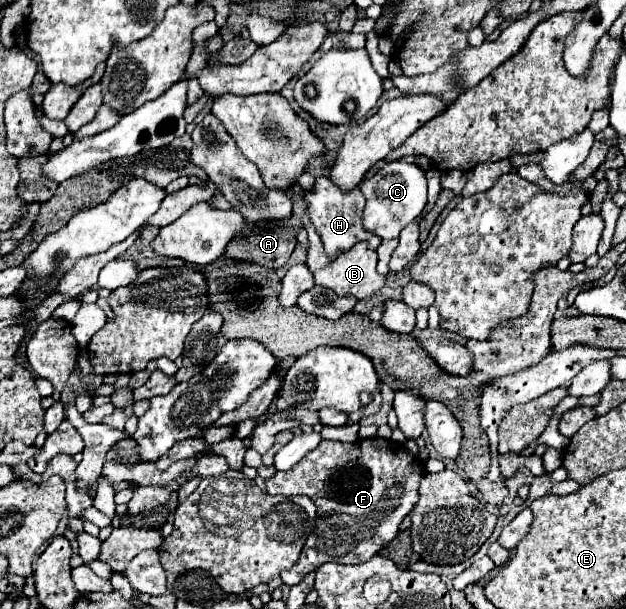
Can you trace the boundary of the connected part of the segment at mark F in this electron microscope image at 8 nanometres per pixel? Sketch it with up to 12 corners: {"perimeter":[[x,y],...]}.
{"perimeter":[[321,441],[269,495],[307,495],[317,535],[281,573],[369,561],[419,499],[401,443]]}

